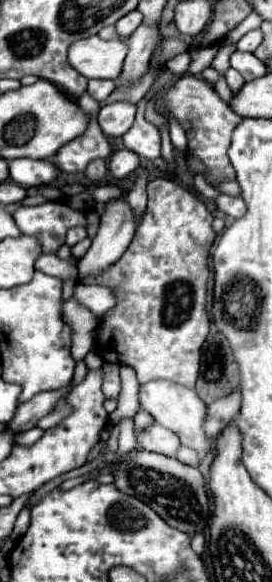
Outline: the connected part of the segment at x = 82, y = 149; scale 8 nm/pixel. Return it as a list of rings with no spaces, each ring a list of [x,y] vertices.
[[[83,93],[83,97],[77,103],[81,109],[87,109],[89,123],[81,137],[69,141],[51,157],[53,165],[61,173],[85,171],[85,167],[91,159],[97,159],[97,157],[107,159],[111,155],[111,145],[109,145],[105,133],[101,133],[101,127],[97,125],[97,113],[99,113],[101,105],[93,97],[87,97],[87,93]]]

